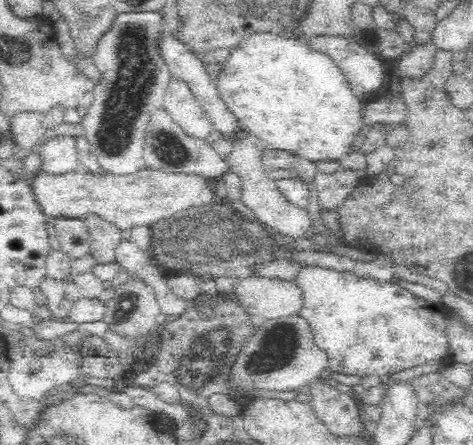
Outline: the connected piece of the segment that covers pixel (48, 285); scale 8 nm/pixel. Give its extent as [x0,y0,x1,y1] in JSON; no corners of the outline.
[39,277,82,320]

